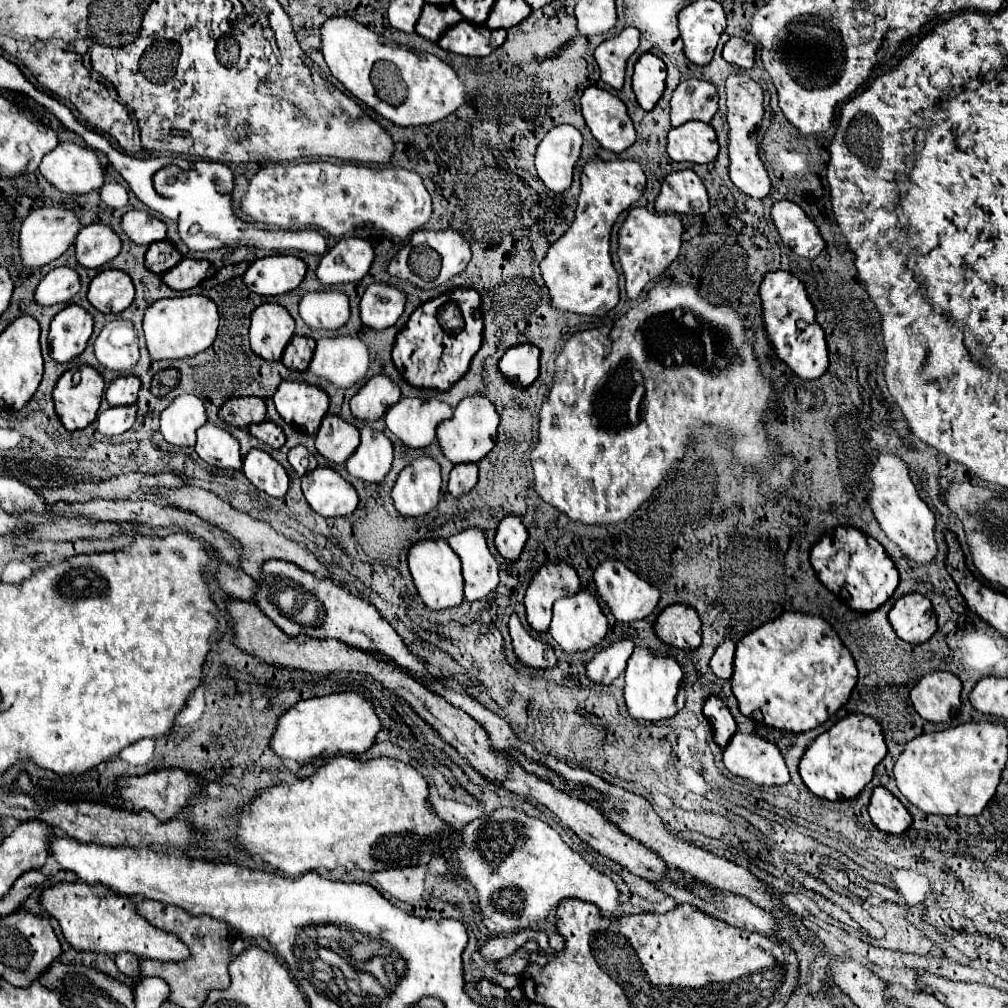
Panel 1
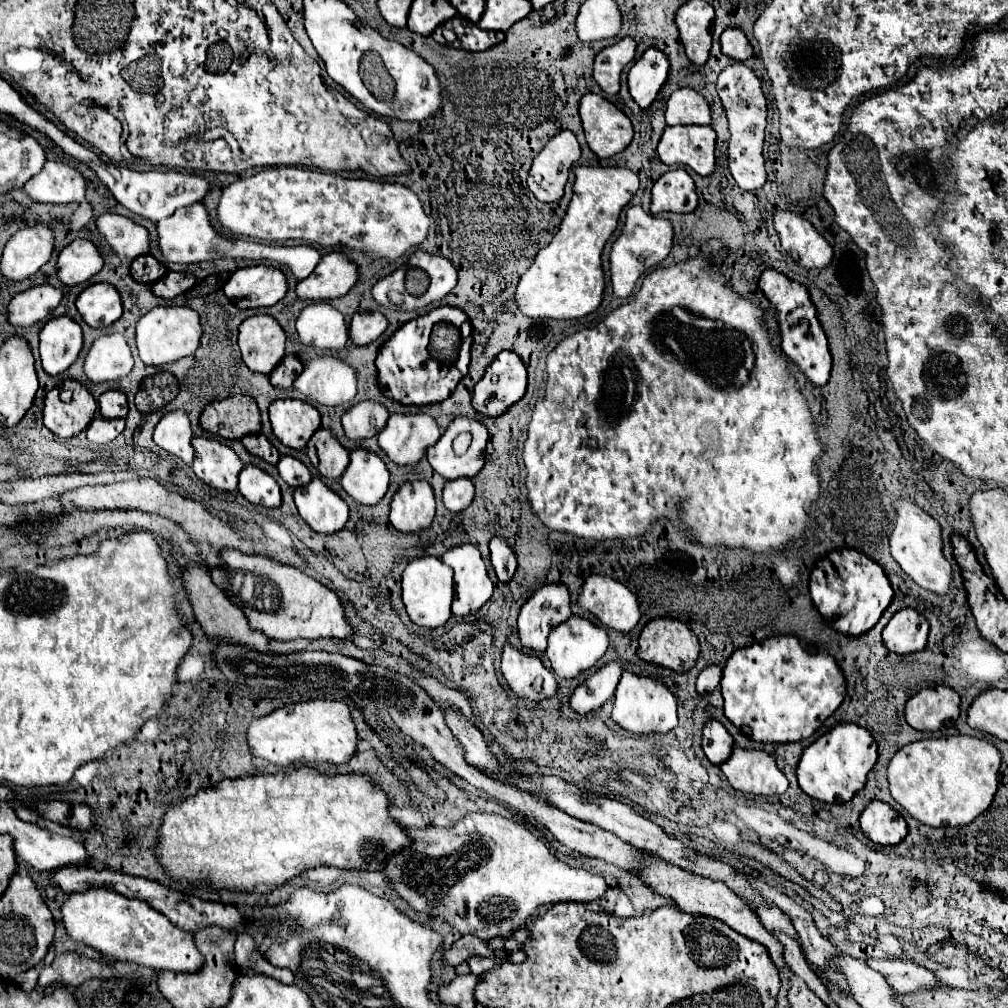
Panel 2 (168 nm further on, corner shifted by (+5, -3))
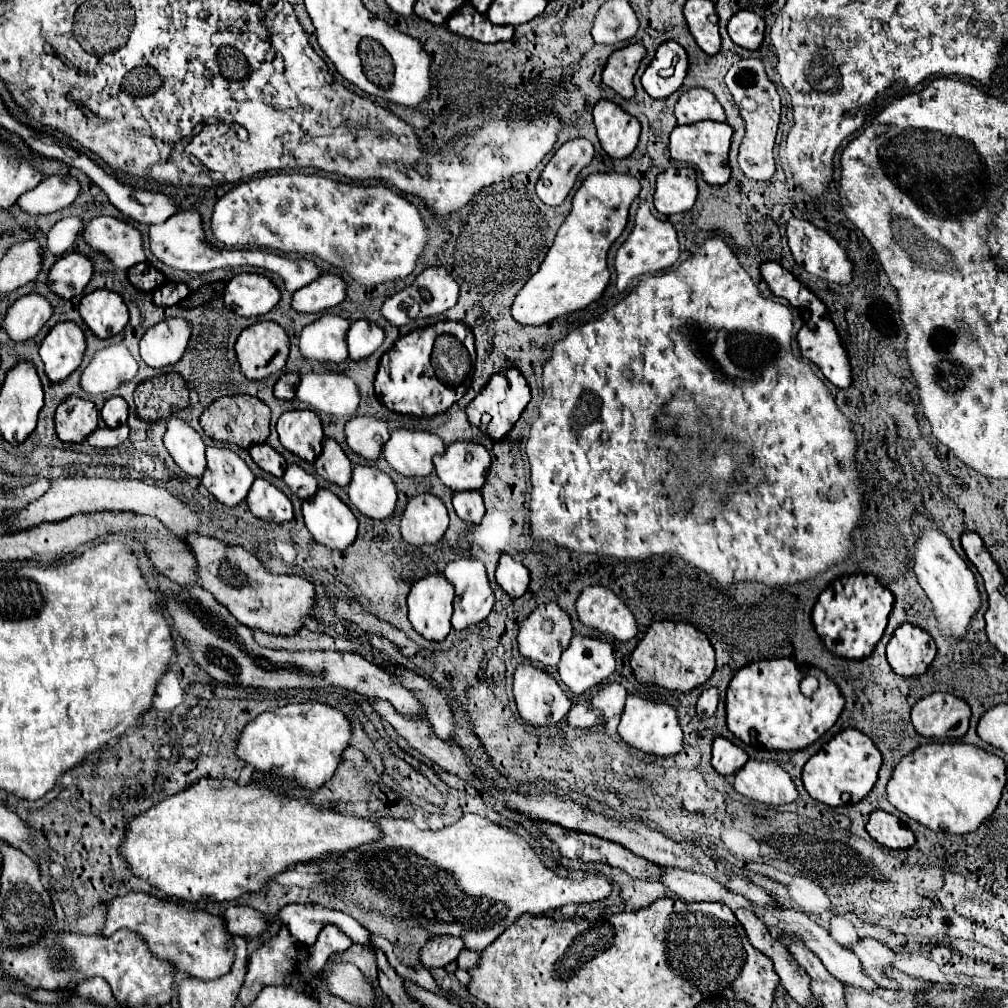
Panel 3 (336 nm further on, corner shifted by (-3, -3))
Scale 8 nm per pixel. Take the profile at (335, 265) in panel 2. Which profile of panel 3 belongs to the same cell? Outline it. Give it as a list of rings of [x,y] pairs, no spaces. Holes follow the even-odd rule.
[[[321,274],[313,284],[303,286],[293,294],[297,312],[321,312],[337,306],[347,296],[347,284],[337,274]]]

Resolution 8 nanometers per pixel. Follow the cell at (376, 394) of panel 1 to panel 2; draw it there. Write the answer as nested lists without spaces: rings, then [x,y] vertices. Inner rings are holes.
[[[365,400],[347,410],[341,418],[345,436],[351,440],[367,440],[377,436],[387,424],[389,412],[385,406],[373,400]]]

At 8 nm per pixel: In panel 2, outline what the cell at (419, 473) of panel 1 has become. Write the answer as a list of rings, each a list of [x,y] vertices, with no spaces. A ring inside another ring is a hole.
[[[425,480],[407,482],[395,492],[391,502],[391,524],[405,534],[421,532],[431,526],[435,516],[433,488]]]

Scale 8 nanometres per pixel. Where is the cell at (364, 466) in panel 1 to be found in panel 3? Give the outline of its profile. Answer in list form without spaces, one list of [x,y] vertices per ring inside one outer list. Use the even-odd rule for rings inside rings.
[[[357,464],[347,492],[353,506],[369,518],[387,518],[395,510],[397,488],[393,480],[375,466]]]

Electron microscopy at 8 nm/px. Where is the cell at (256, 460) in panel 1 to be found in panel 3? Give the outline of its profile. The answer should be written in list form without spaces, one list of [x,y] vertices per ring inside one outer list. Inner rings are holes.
[[[255,478],[249,494],[247,494],[249,510],[269,522],[287,522],[293,518],[291,500],[265,478]]]

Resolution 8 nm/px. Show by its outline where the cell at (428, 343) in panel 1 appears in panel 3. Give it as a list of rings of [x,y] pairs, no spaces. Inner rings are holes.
[[[443,320],[425,328],[417,328],[405,336],[401,336],[389,352],[383,354],[379,362],[379,372],[375,378],[375,392],[379,400],[393,412],[399,414],[411,414],[411,416],[435,416],[439,412],[445,412],[455,400],[459,400],[459,386],[451,386],[441,382],[435,376],[435,370],[429,362],[433,342],[439,334],[449,332],[455,334],[463,344],[467,344],[467,336],[471,334],[469,326],[463,322],[453,322],[453,320]]]

